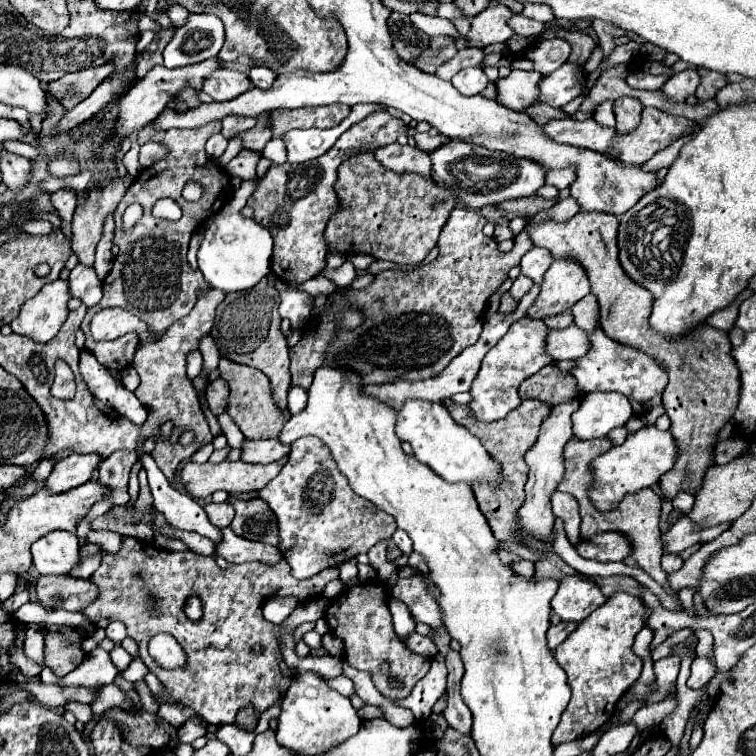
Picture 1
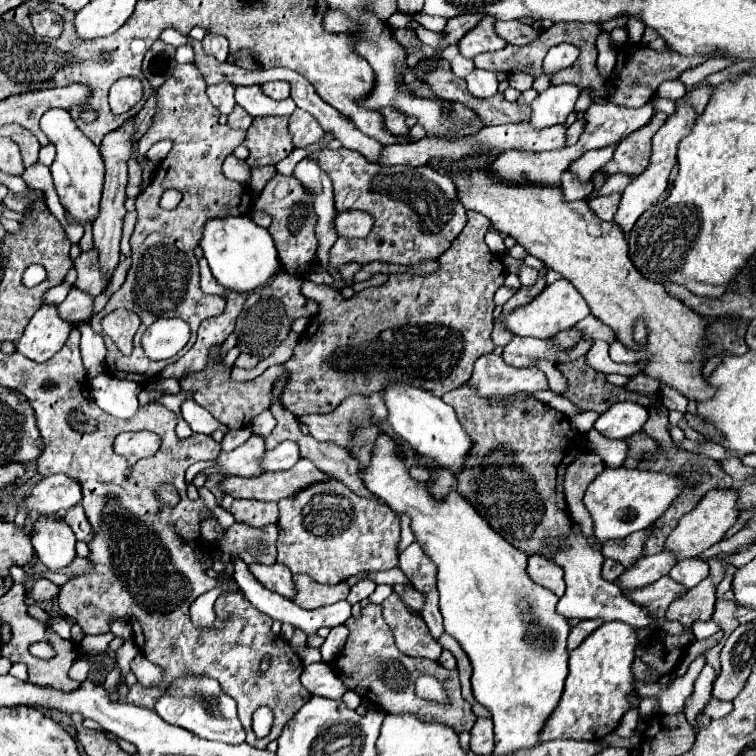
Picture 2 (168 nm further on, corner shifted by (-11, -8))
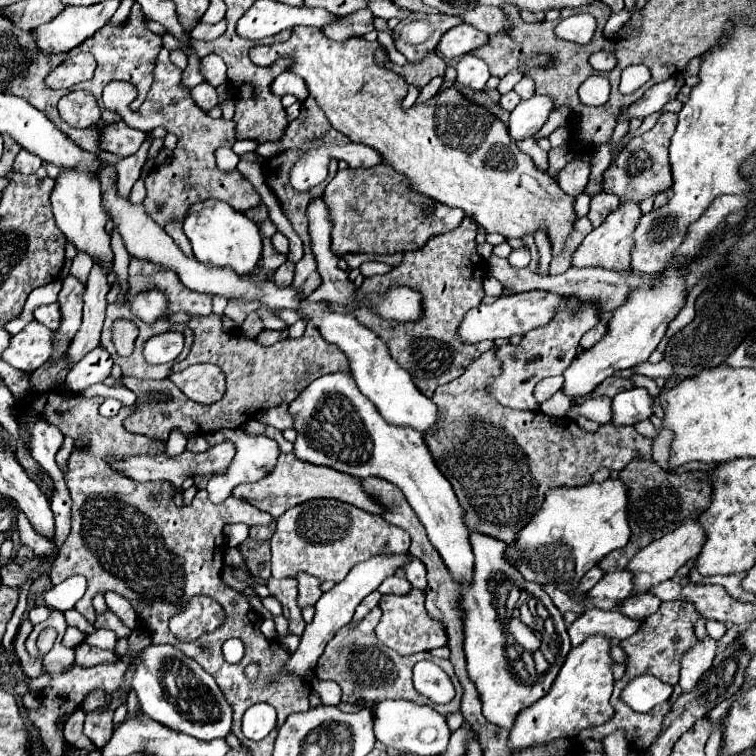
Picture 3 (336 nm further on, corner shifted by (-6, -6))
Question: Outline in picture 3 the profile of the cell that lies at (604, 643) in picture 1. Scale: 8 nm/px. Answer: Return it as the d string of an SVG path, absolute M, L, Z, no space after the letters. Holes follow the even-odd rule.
M595 635L569 651L549 693L535 705L521 709L519 717L515 717L515 725L511 727L507 741L513 753L537 745L547 745L559 737L573 737L573 733L579 733L587 727L603 725L613 717L613 707L609 703L613 691L613 659L609 655L609 649L609 639Z

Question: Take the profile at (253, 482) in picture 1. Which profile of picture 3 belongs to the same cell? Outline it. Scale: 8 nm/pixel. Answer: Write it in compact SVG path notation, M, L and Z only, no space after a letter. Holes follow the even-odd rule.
M281 453L275 469L267 477L259 479L255 483L239 485L233 491L233 495L241 497L241 499L247 499L251 505L271 513L275 519L281 517L287 509L291 509L295 505L301 505L305 501L311 501L311 499L337 499L337 501L355 505L359 509L367 511L367 513L375 513L375 515L385 513L383 505L379 505L375 499L371 499L369 493L365 493L359 479L355 479L351 475L343 475L343 473L331 469L331 467L321 467L321 465L311 465L311 463L299 461L297 457L293 457L293 453Z

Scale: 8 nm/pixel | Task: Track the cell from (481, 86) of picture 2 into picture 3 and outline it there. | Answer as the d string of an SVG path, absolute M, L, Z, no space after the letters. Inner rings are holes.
M467 53L457 63L457 81L461 85L467 85L471 89L481 91L489 79L489 67L483 59L475 57L473 53Z

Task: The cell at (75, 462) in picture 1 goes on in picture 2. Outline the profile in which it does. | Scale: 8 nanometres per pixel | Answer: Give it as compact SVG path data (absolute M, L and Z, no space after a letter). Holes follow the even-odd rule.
M48 475L44 477L32 491L28 499L22 501L20 507L26 507L28 511L40 511L40 513L64 513L72 507L76 507L82 499L80 483L68 475Z

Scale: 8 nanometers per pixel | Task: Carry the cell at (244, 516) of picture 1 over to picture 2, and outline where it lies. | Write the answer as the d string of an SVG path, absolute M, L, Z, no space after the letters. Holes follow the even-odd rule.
M234 523L226 529L222 541L218 543L220 549L228 555L242 557L248 565L250 563L276 563L276 539L278 527L252 527L244 523Z

